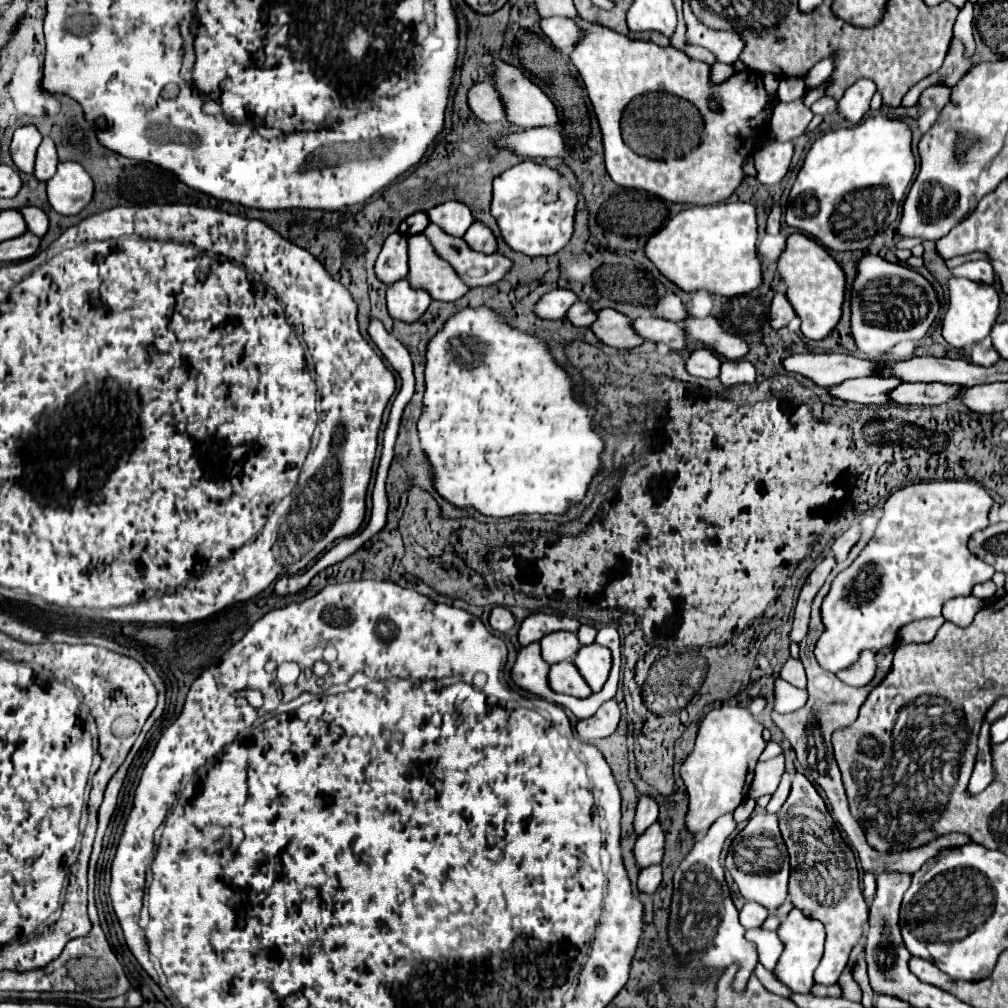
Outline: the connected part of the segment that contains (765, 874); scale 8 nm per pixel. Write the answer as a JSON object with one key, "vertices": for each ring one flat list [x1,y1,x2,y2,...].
{"vertices":[[756,813,754,817,750,817,748,825,730,843,726,855,726,869,730,871,734,883,738,885,740,895,746,901,756,901,764,905,768,911,778,909,786,901,790,863,788,863,788,851,784,839,778,829,776,815]]}

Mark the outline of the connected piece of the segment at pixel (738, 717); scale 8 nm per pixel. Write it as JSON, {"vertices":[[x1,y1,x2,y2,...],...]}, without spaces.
{"vertices":[[720,707,712,709,700,721,696,745,680,765,680,775,690,801,686,811,686,829,694,837,702,837,718,817,734,811,734,807,748,795,754,765,762,751,762,723,756,721,748,709]]}

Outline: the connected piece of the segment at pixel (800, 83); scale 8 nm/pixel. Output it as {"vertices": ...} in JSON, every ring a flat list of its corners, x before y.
{"vertices":[[783,77,780,79,777,96,780,101,791,102,801,98,806,91,805,81,803,78]]}

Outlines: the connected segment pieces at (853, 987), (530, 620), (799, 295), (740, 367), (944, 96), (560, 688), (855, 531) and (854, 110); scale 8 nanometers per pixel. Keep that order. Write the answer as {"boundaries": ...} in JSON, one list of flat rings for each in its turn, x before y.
{"boundaries":[[[846,966,840,975,840,987,842,987,842,995,846,999,850,999,853,1002,860,1002,862,997,862,991,858,987,858,983,852,979,852,967]],[[532,613,528,615,520,629,518,629,518,641,520,645,528,645,532,641,540,641,544,635,552,631,578,631,580,621,570,619,570,617,560,617,560,615,548,615,548,613]],[[792,233,786,241,782,255,776,261,776,271,780,279,786,283,788,301,792,303,796,315,802,319,802,333,808,339,826,337,836,327,842,315,844,273,840,265,816,241,804,237,802,233]],[[724,359,722,365,720,365,720,375,718,379,730,387,730,385,736,385,736,383,754,383,756,379,756,369,750,361,746,359,738,359,738,361,730,361,730,359]],[[944,85,928,87,922,91,922,95,918,99,918,107,928,107,928,109,940,111,944,107,944,103,948,103,948,95,950,95,950,89]],[[562,661,562,663,556,663,550,667,548,683,550,683,552,691,566,693,572,697,588,697,592,693,592,689,588,687,588,683,580,675,580,671,568,661]],[[852,525,848,531,844,531,840,537,836,537,834,545,832,545,832,555,836,561,844,561,848,551,852,549,852,545,858,541,860,537,860,525]],[[870,79,856,81,852,87,848,87,844,97,838,101,838,113,850,123,860,123,870,109,870,99,874,93,876,93,876,85]]]}

